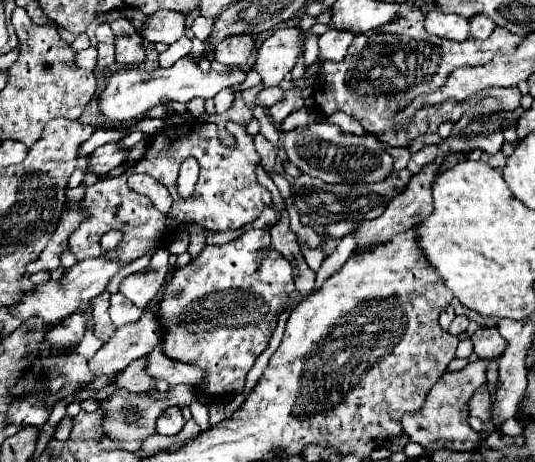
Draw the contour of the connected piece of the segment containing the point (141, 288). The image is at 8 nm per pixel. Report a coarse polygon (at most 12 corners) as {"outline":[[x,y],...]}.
{"outline":[[170,252],[122,280],[120,292],[146,308],[168,282]]}

